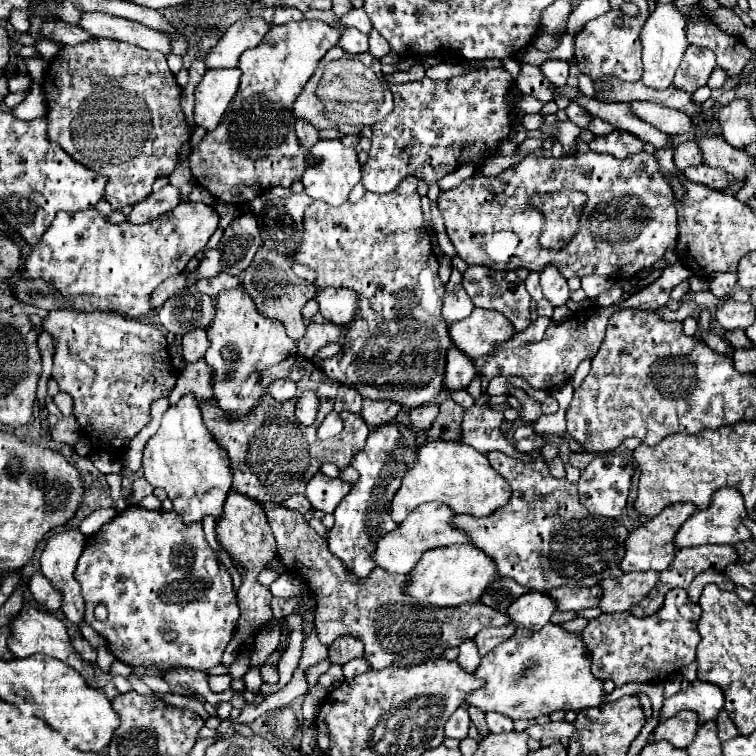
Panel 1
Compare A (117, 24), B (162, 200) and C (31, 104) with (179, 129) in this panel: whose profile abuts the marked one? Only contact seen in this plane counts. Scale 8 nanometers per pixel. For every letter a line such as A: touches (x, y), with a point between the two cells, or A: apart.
A: touches (132, 43)
B: touches (143, 199)
C: touches (44, 96)

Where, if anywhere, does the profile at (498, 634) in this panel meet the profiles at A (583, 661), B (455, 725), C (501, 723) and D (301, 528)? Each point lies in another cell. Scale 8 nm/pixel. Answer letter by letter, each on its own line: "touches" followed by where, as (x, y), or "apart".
A: touches (500, 643)
B: apart
C: apart
D: touches (490, 627)

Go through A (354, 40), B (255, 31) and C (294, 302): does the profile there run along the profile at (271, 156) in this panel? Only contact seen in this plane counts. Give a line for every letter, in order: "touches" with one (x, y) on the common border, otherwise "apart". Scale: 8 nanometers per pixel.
A: touches (351, 28)
B: touches (253, 47)
C: apart

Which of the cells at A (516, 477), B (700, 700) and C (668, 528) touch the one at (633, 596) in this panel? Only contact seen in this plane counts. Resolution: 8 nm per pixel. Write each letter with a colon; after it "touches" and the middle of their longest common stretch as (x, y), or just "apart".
A: touches (610, 578)
B: apart
C: touches (643, 571)

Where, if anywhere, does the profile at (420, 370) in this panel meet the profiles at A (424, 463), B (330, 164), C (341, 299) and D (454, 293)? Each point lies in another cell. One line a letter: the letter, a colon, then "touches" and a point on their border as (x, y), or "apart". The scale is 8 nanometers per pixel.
A: apart
B: touches (330, 203)
C: touches (355, 293)
D: touches (442, 307)

